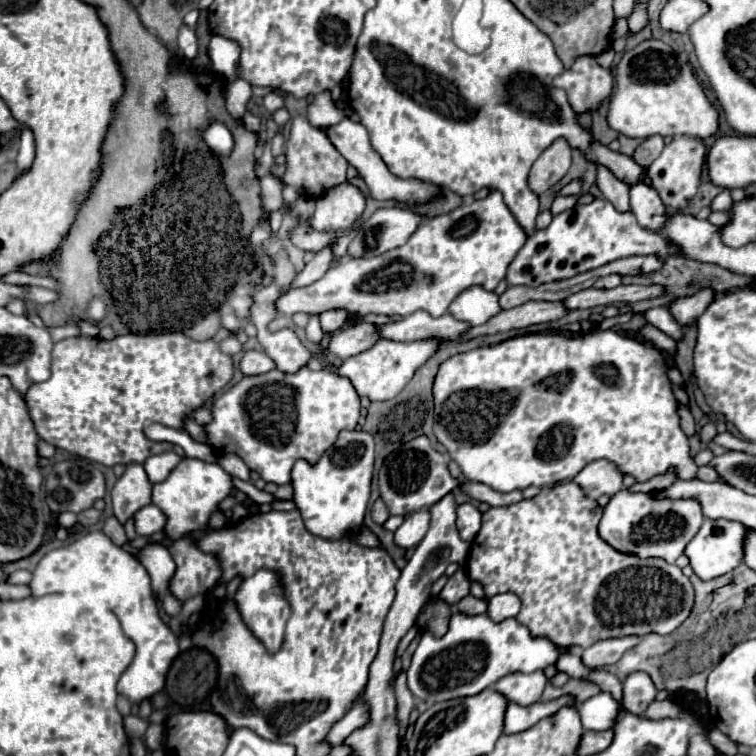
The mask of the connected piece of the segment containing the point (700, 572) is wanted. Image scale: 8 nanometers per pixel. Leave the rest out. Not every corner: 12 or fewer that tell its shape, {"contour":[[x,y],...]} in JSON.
{"contour":[[704,519],[684,555],[702,581],[742,561],[746,527]]}

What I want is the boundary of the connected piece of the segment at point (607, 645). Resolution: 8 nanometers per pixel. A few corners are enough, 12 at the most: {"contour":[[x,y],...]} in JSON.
{"contour":[[638,635],[604,639],[584,649],[582,663],[612,665],[640,643]]}

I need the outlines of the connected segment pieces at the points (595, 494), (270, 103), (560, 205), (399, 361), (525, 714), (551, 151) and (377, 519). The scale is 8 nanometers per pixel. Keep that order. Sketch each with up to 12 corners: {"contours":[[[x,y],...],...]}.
{"contours":[[[592,461],[576,477],[586,497],[614,495],[622,473],[610,461]],[[268,93],[262,105],[268,113],[284,107],[280,93]],[[560,195],[552,207],[552,215],[568,211],[580,199],[578,195]],[[378,339],[338,367],[360,397],[394,399],[442,339]],[[564,695],[550,703],[528,707],[508,703],[502,731],[506,735],[526,731],[540,719],[554,715],[574,697]],[[556,139],[534,161],[530,189],[540,195],[570,169],[570,145]],[[382,499],[372,507],[374,523],[384,525],[390,517]]]}

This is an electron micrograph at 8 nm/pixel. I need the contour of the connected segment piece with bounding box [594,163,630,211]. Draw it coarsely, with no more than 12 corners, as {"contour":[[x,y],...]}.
{"contour":[[596,165],[596,185],[618,211],[630,211],[630,185]]}

